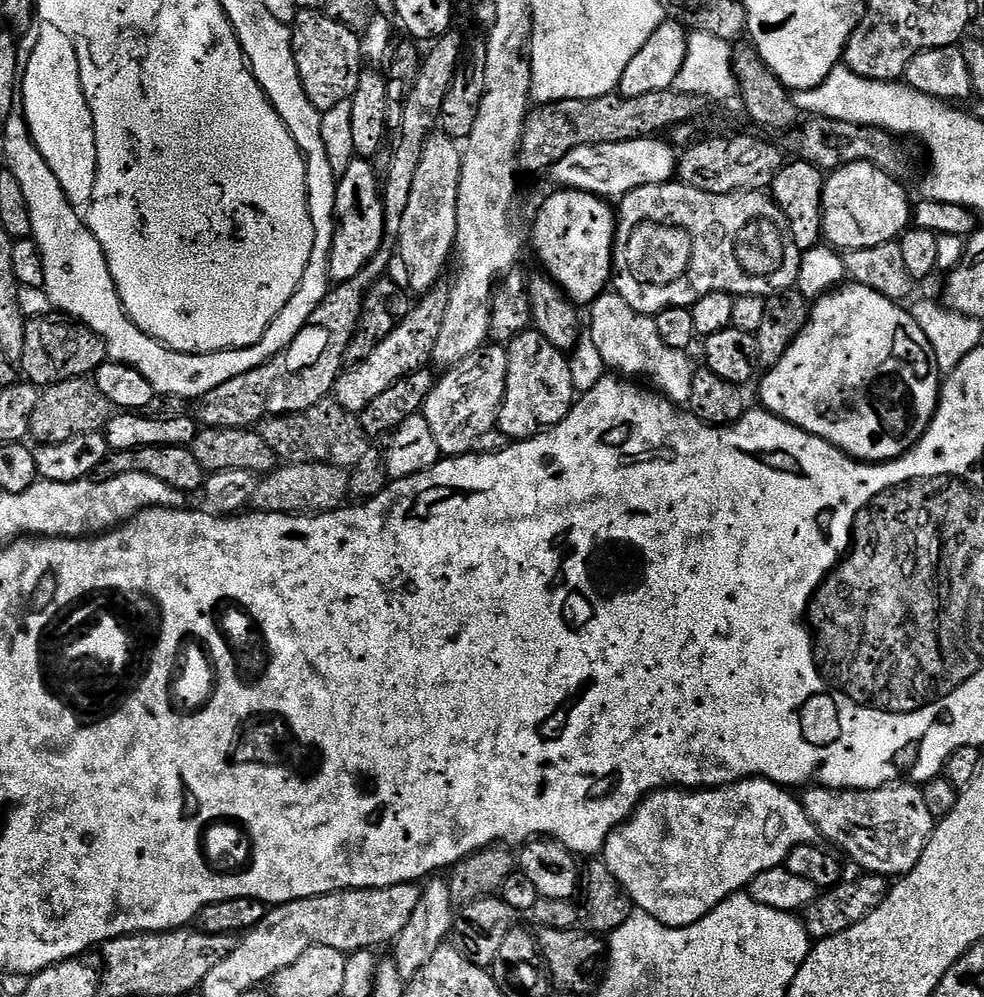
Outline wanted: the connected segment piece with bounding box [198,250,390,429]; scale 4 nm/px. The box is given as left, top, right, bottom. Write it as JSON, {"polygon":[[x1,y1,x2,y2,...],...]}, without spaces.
{"polygon":[[380,251,353,280,345,280,329,291,305,328,283,352,260,368,238,374,230,382,222,382,218,390,210,390,198,404,201,425,210,428,246,428,259,425,265,418,286,416,310,410,333,395,336,380,345,371,348,348,364,317,368,289,387,273,390,256]]}

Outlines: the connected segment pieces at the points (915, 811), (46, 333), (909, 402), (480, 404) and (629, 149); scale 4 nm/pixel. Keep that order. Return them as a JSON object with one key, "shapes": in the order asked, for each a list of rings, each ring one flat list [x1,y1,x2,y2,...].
{"shapes":[[[897,782,882,788,825,788,812,786,802,796,817,831,852,855,863,871,885,878,903,878,918,866,936,831,937,817,915,783]],[[32,318,27,321,27,336,24,339,24,358,22,367,29,381,37,386,49,386,66,379,78,379,95,373,98,366,102,366,109,359,108,347,97,332,86,324,72,318]],[[848,282,815,301,810,312,810,322,804,327,804,333,794,341,790,350,786,350,786,354,777,364,771,365,770,370,763,373,759,384,760,400,764,403,761,405,767,411,783,417,792,424,797,424,802,430,821,436,835,448,847,452,849,456,861,462,887,462,898,459,899,456,903,456,911,448,916,447,917,442,928,433,928,427,932,425,932,419,936,417,936,408,940,404,942,371,936,361,934,346,931,345,930,338,924,333,922,326,918,324,907,307,904,308,897,301,891,300,889,296,883,296,874,289,867,288,865,284]],[[485,346,480,351,470,354,462,363,451,367,440,380,435,381,432,393,426,398,422,415,428,420,434,438,445,457,469,455,476,448,482,434,496,428,496,419,500,417,500,408,504,405,506,382,508,381,508,350,504,346]],[[649,138,617,144,587,144,562,158,550,170,559,187,573,192,593,192,605,198,623,198,647,184,666,184,677,175,677,149,667,139]]]}

